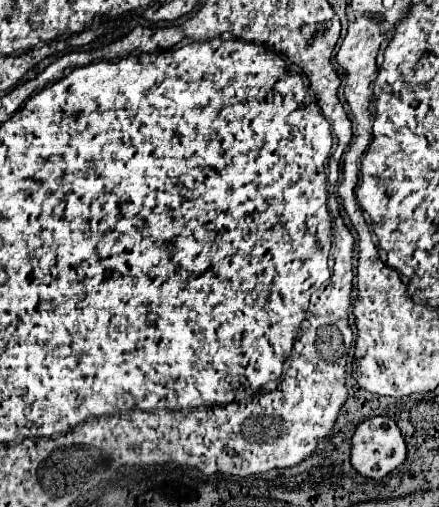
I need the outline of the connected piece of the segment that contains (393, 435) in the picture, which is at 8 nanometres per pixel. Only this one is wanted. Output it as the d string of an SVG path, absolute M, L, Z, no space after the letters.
M375 416L369 418L365 422L361 422L351 438L353 446L351 446L351 466L367 478L373 480L381 480L383 476L387 476L391 470L395 470L399 464L403 464L405 456L407 456L407 448L405 448L405 440L401 436L401 430L397 428L395 420L389 416Z

